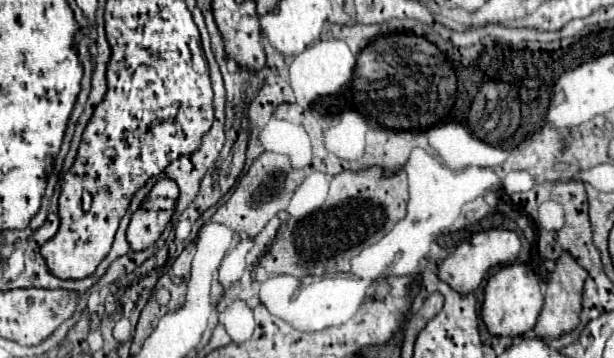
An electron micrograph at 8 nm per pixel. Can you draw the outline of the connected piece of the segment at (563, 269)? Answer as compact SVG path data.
M570 254L560 256L560 260L556 262L554 274L548 280L548 288L546 288L544 295L544 306L542 306L538 322L534 326L536 336L560 338L562 334L568 334L578 326L580 312L582 312L582 286L584 286L586 276L588 276L588 272Z

